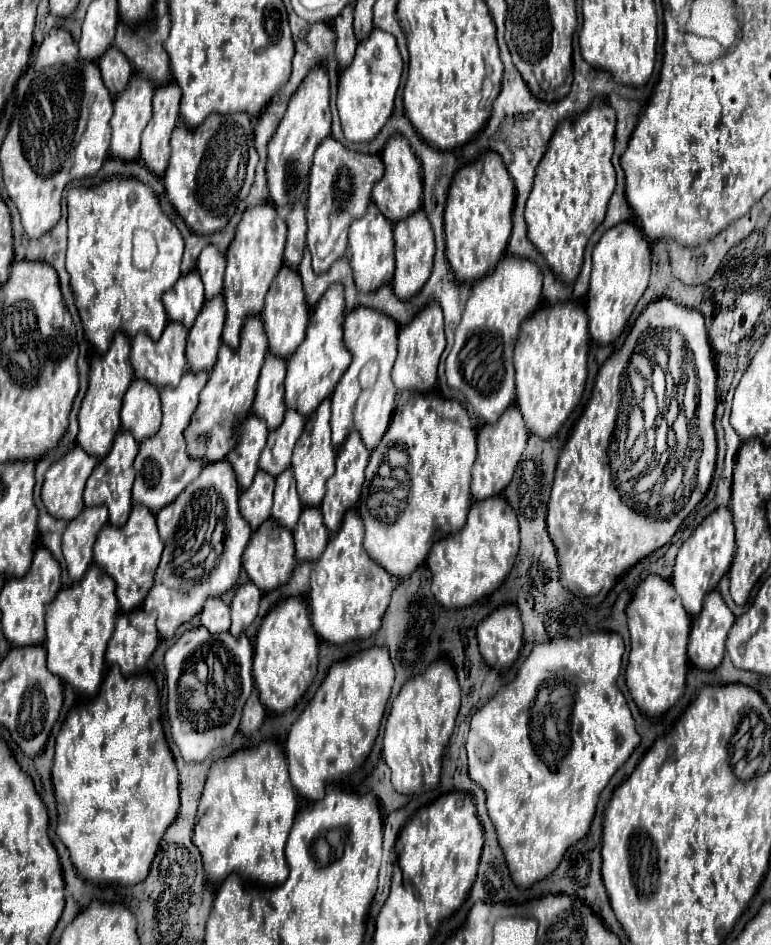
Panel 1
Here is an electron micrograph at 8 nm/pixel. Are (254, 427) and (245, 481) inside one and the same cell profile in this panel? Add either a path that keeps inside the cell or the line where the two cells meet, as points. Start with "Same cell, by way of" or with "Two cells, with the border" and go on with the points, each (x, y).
Same cell, by way of (260, 443), (253, 458)

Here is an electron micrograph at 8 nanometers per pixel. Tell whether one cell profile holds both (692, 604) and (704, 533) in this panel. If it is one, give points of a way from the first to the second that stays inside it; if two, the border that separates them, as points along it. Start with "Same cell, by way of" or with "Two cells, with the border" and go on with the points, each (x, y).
Same cell, by way of (692, 589)

